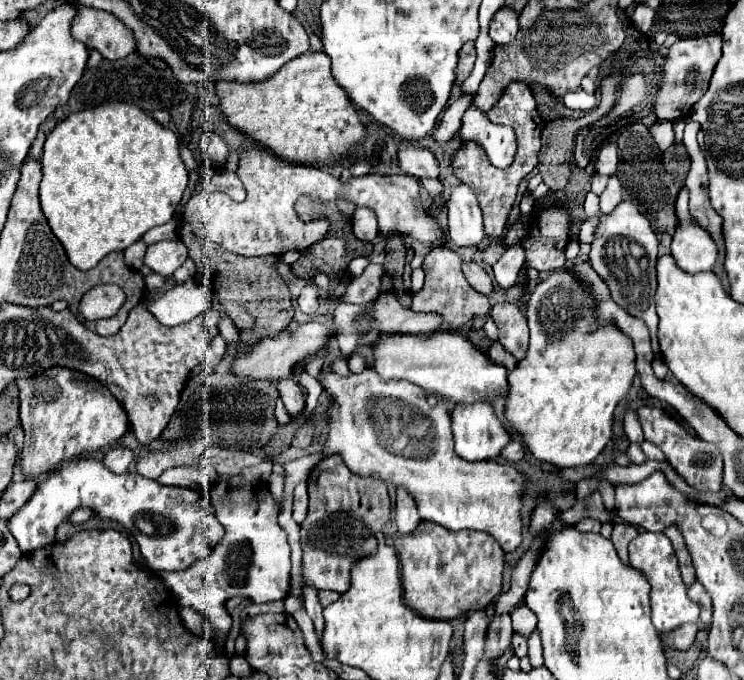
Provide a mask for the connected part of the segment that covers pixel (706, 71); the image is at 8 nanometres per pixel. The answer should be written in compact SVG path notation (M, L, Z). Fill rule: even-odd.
M709 34L701 38L681 38L677 40L667 54L663 64L663 80L661 90L655 102L655 114L659 120L681 120L689 116L691 106L705 94L713 68L721 58L721 34Z

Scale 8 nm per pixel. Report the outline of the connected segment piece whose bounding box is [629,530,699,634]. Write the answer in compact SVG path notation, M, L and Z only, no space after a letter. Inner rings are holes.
M641 532L629 544L629 562L635 570L643 572L651 584L651 622L659 634L667 634L687 622L699 620L699 606L687 596L687 586L683 584L679 562L671 540L663 532Z

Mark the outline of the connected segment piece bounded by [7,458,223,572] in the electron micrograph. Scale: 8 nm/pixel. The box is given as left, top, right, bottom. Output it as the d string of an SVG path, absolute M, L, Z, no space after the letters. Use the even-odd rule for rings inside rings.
M79 458L65 464L45 482L41 482L31 500L13 518L9 518L7 524L19 542L21 552L33 554L35 550L47 548L55 542L57 526L77 508L89 508L95 516L121 524L137 540L151 570L185 570L197 560L205 558L223 536L223 526L217 522L217 518L213 526L213 520L205 522L197 514L189 512L189 506L197 500L199 494L191 488L161 486L137 472L113 474L103 466L101 460ZM51 534L53 542L47 542Z

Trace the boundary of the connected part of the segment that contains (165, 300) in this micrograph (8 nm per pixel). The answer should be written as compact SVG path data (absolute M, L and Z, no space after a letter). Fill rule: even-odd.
M187 280L175 286L171 292L157 296L151 304L151 310L163 326L179 326L209 310L213 294L211 285Z

